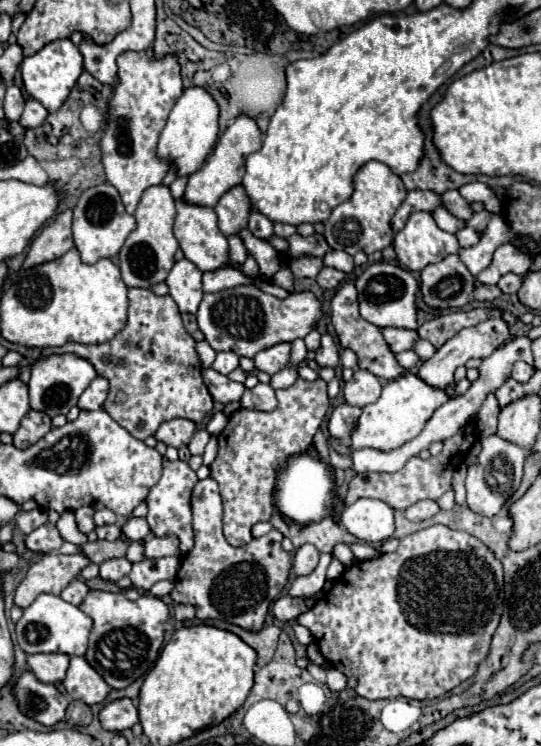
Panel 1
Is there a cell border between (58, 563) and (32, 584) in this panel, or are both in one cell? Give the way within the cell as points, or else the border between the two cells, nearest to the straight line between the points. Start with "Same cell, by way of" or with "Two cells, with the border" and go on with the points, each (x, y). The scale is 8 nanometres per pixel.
Same cell, by way of (47, 575)

